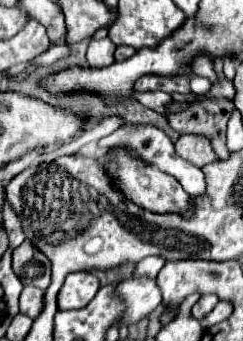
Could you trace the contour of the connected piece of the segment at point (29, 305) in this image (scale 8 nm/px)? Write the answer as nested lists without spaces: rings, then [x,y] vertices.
[[[25,286],[21,292],[21,298],[19,298],[21,314],[35,318],[41,312],[41,308],[43,308],[43,292],[33,286]]]

